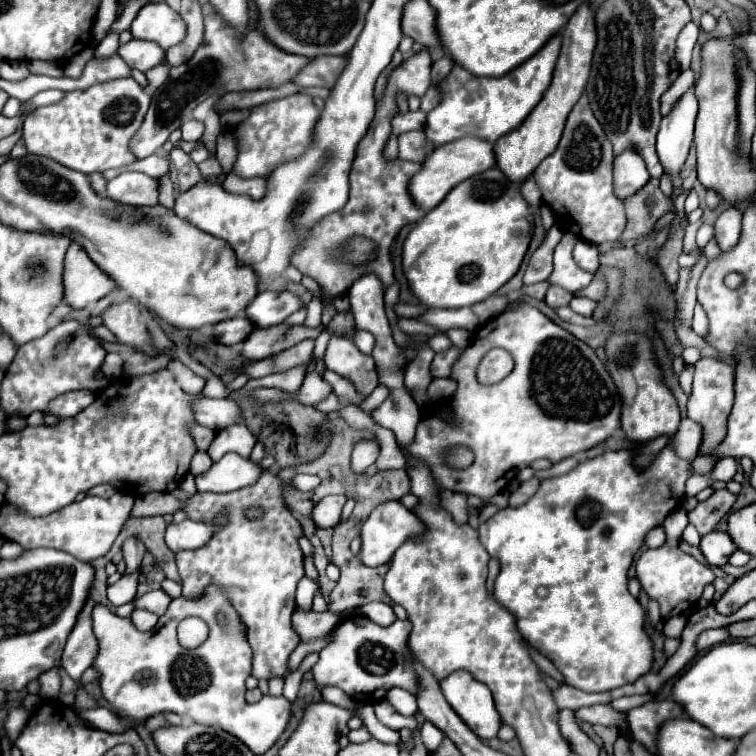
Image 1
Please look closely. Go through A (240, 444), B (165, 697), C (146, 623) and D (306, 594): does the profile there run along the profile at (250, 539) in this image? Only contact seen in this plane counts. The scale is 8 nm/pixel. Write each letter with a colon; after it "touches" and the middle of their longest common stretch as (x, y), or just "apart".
A: apart
B: touches (224, 592)
C: apart
D: touches (295, 591)

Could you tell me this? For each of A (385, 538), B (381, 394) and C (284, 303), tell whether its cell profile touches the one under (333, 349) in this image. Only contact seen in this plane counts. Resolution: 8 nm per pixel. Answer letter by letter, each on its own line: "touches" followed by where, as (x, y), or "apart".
A: apart
B: touches (371, 392)
C: apart

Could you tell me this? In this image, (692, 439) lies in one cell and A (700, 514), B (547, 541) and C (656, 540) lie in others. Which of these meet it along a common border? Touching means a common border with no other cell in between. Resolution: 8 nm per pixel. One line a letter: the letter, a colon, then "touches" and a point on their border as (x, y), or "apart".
A: apart
B: touches (677, 454)
C: apart

